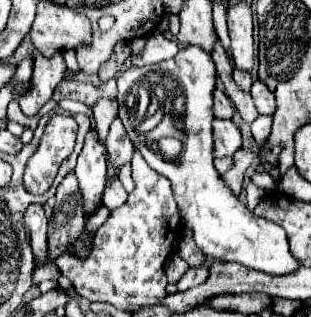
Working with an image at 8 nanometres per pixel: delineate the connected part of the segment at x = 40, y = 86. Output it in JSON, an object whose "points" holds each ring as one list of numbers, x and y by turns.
{"points":[[58,53,58,57,52,59,36,55,34,75,32,75,34,89,30,89,30,93,26,93,20,101,24,115,36,115,40,107,50,101,52,91,64,79,64,73,66,73,66,63,62,53]]}

